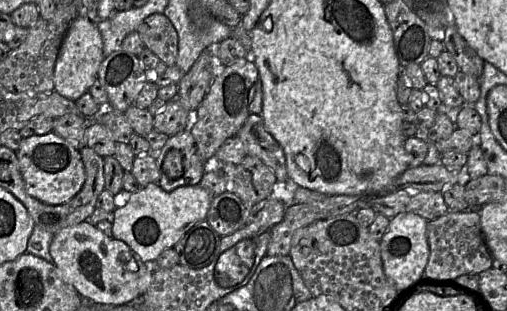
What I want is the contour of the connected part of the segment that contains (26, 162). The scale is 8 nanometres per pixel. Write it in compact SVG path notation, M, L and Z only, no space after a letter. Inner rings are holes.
M53 131L23 138L16 154L27 193L45 204L66 203L81 190L85 182L85 167L80 151Z

